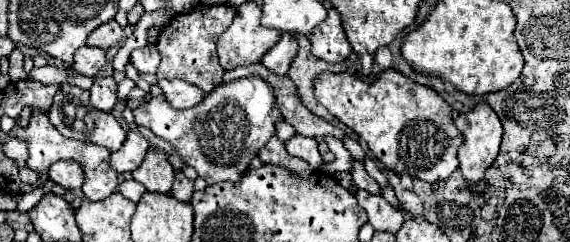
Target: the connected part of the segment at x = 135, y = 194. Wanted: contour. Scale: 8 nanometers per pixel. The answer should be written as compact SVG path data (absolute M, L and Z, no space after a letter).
M124 180L124 182L118 186L118 190L120 190L120 194L122 194L124 198L128 198L128 200L132 200L132 202L138 202L138 200L142 198L142 194L146 192L146 188L144 188L140 182L136 182L136 180Z

